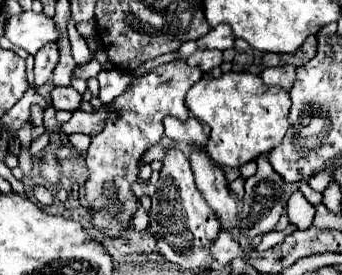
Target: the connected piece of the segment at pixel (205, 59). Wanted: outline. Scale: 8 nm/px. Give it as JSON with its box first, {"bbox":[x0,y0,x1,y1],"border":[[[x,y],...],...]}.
{"bbox":[187,49,221,75],"border":[[[197,49],[197,53],[187,59],[187,65],[199,67],[207,75],[213,67],[221,65],[221,51],[201,51],[201,49]]]}

